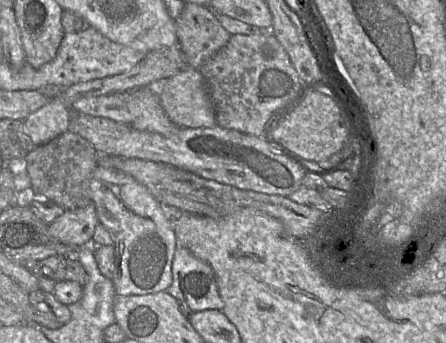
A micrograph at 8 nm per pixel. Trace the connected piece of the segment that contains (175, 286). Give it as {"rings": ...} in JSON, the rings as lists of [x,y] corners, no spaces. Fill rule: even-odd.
{"rings":[[[177,247],[174,252],[171,270],[172,282],[166,291],[179,303],[186,304],[193,312],[223,309],[224,302],[219,294],[214,271],[209,264],[195,257],[185,247]]]}

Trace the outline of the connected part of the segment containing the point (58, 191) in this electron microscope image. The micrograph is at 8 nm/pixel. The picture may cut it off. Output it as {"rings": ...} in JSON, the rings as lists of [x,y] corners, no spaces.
{"rings":[[[68,130],[54,140],[36,146],[19,164],[28,173],[36,197],[49,199],[65,210],[77,210],[92,202],[90,182],[97,160],[98,152],[92,144]]]}

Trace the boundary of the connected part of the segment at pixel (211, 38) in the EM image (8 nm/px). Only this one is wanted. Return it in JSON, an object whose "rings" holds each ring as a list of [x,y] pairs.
{"rings":[[[184,3],[180,16],[175,19],[176,34],[187,67],[199,70],[230,39],[214,10]]]}

